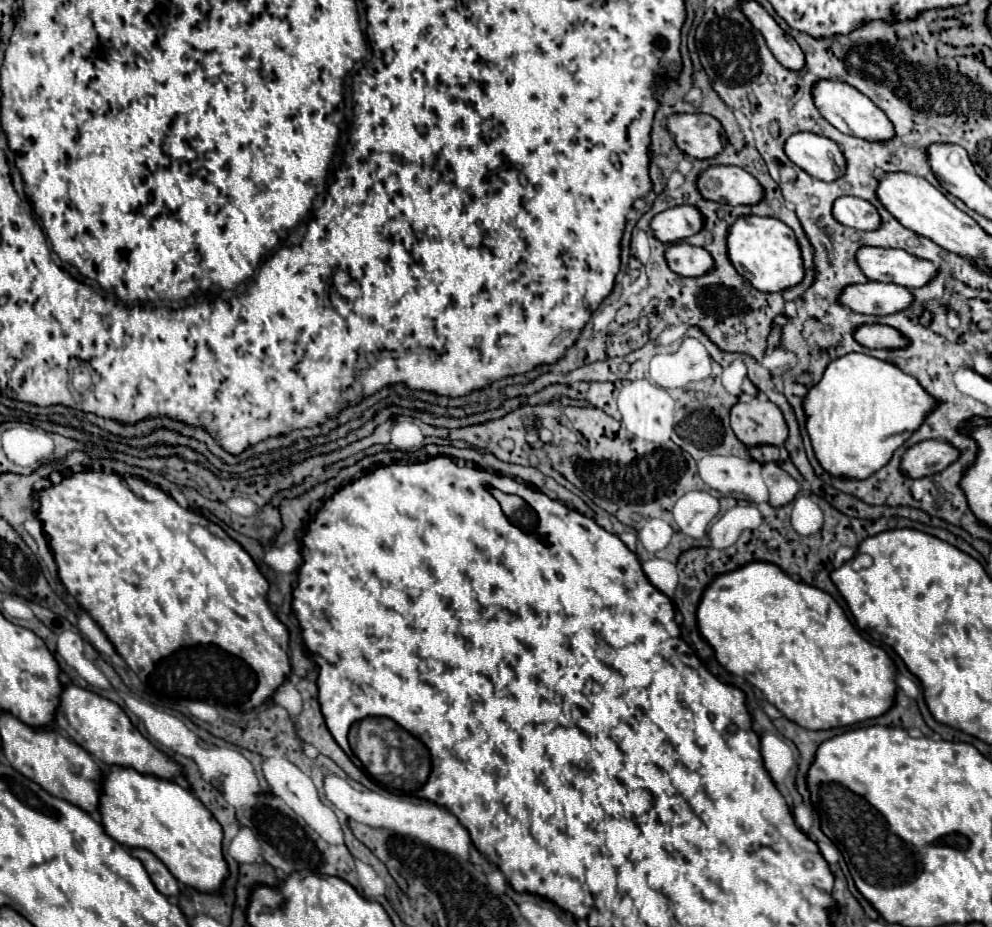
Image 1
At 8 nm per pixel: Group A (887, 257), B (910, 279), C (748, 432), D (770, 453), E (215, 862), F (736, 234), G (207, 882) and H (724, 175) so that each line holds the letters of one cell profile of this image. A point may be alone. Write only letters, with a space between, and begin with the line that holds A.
A B
C
D
E G
F
H

